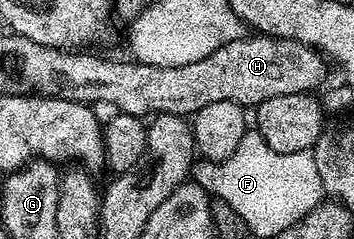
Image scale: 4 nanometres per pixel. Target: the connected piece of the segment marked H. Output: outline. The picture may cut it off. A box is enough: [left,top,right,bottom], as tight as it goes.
[17,34,329,118]

